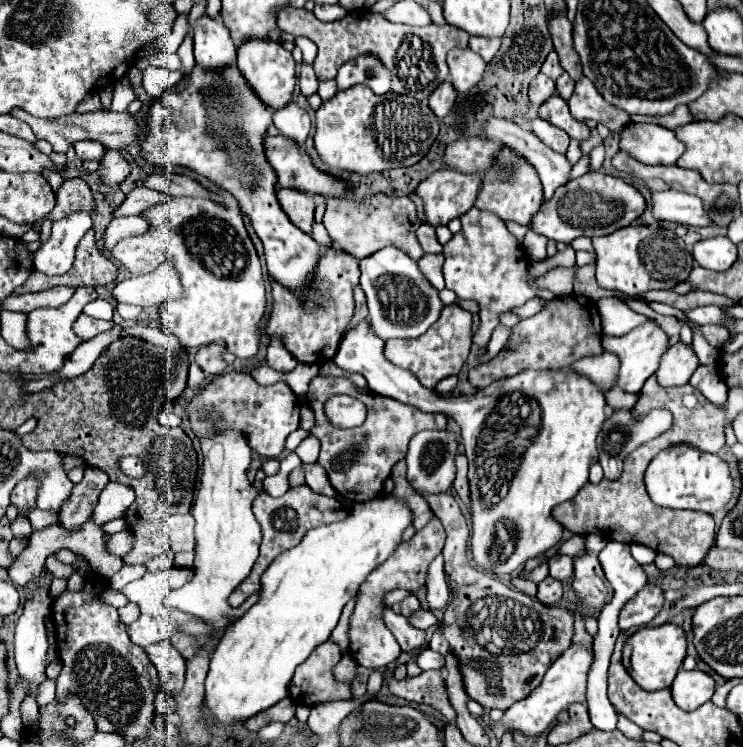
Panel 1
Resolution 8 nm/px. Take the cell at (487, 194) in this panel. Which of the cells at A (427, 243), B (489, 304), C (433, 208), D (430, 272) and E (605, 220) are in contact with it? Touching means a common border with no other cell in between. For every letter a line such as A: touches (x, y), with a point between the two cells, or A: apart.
A: apart
B: touches (489, 212)
C: touches (478, 192)
D: apart
E: touches (535, 214)

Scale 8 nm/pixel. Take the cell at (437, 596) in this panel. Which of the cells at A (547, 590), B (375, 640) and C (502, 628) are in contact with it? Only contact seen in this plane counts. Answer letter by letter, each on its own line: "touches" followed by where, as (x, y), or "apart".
A: apart
B: touches (427, 568)
C: touches (446, 579)

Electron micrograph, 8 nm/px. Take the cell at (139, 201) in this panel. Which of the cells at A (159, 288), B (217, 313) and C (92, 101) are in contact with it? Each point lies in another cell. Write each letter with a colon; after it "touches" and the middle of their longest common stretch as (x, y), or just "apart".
A: apart
B: touches (154, 204)
C: apart

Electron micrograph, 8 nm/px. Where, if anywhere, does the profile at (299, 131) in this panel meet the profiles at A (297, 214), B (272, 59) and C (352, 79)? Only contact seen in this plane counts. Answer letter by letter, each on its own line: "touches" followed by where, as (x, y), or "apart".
A: apart
B: touches (283, 107)
C: apart

